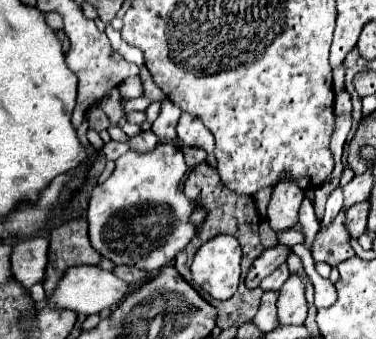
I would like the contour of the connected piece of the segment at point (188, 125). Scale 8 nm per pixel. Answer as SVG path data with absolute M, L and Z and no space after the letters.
M182 113L178 121L178 137L188 147L198 147L204 149L206 153L214 151L214 135L202 125L202 121L188 113Z

